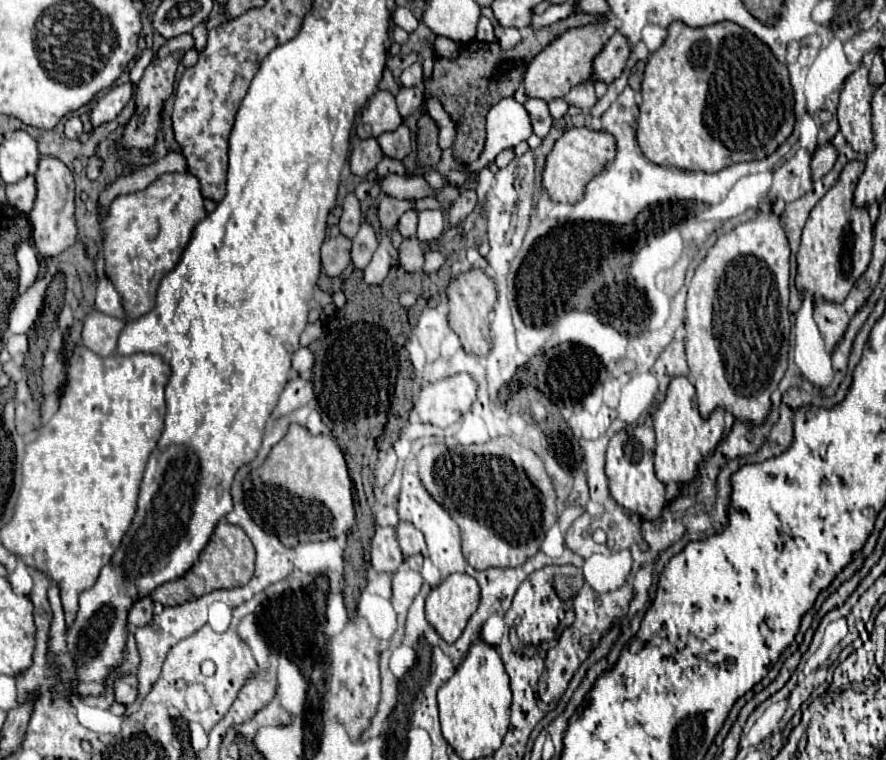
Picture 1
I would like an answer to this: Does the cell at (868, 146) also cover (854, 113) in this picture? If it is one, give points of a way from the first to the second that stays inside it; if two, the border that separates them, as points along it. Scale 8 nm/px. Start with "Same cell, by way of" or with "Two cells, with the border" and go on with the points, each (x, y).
Same cell, by way of (866, 130)

